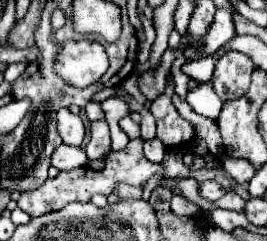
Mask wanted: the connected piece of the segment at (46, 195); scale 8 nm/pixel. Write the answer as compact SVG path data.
M142 138L130 140L124 150L112 151L106 159L105 168L102 170L94 170L86 166L86 168L60 172L56 178L48 178L40 188L36 188L32 192L24 192L18 200L18 208L34 218L34 216L42 216L42 214L48 214L48 212L54 212L54 210L62 210L70 202L90 202L90 198L94 194L110 196L114 186L122 182L132 184L132 186L140 186L152 174L162 174L164 172L162 164L152 164L144 158L142 142L144 142Z

